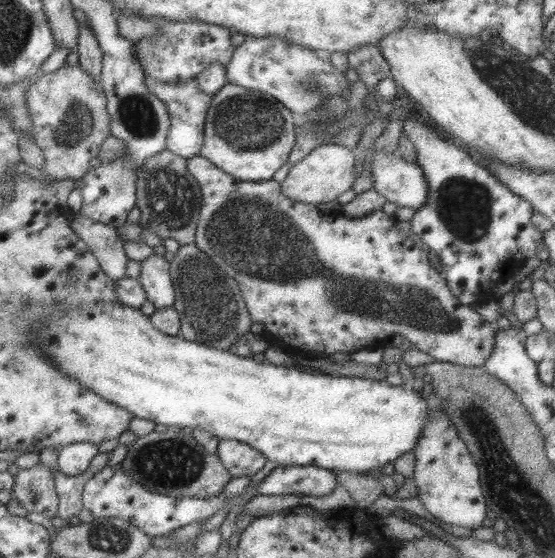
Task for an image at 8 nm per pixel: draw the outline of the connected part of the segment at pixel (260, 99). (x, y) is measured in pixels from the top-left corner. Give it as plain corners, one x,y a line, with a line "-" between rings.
225,82
210,99
198,155
242,181
263,181
286,162
295,143
292,112
271,96

